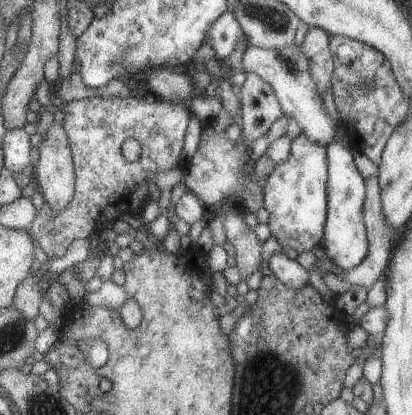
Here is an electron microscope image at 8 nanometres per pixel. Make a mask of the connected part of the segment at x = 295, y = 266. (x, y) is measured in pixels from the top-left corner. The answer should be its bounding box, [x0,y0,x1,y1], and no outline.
[267,251,308,290]

